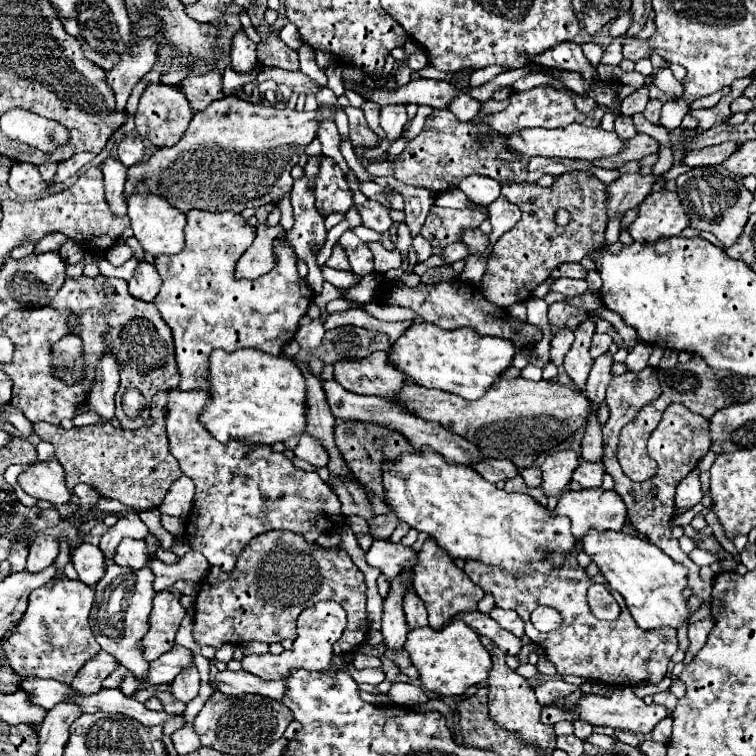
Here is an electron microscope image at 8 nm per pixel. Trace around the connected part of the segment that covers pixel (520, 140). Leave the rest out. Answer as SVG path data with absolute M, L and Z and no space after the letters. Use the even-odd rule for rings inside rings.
M572 123L564 129L524 129L520 133L508 135L508 143L514 151L522 153L524 157L570 157L570 159L586 159L598 161L602 157L618 155L626 149L626 139L618 137L616 131L604 131L602 127L586 127L580 123Z

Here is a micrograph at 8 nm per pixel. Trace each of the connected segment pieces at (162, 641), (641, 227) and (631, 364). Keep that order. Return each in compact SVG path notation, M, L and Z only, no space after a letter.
M158 591L154 595L154 607L148 623L150 627L142 639L146 661L154 661L156 657L172 649L184 613L186 611L180 605L180 597L174 591Z
M662 189L644 197L638 207L638 217L628 227L634 241L654 245L660 239L680 235L688 227L688 217L682 209L680 197L674 191Z
M640 343L640 345L636 345L636 347L630 351L628 359L626 359L628 369L630 369L630 371L642 371L642 369L648 365L648 357L650 357L650 353L652 353L652 347L650 347L648 343Z

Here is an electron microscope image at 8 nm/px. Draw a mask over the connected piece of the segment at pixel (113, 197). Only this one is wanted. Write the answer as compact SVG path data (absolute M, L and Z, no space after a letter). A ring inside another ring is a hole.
M108 157L102 163L104 173L104 187L106 187L106 199L110 203L110 209L114 215L126 215L126 199L122 195L124 181L126 181L126 167L120 159Z

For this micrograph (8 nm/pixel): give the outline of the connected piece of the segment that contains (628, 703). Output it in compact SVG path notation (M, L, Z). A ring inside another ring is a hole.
M616 687L612 697L600 697L594 693L586 693L578 699L578 703L566 707L566 697L558 697L554 701L554 707L566 711L566 713L576 713L580 721L588 721L590 725L606 725L612 729L626 729L626 731L634 731L634 733L648 733L652 731L660 719L664 719L668 715L668 711L662 705L646 705L640 697L636 697L632 693L630 687Z

